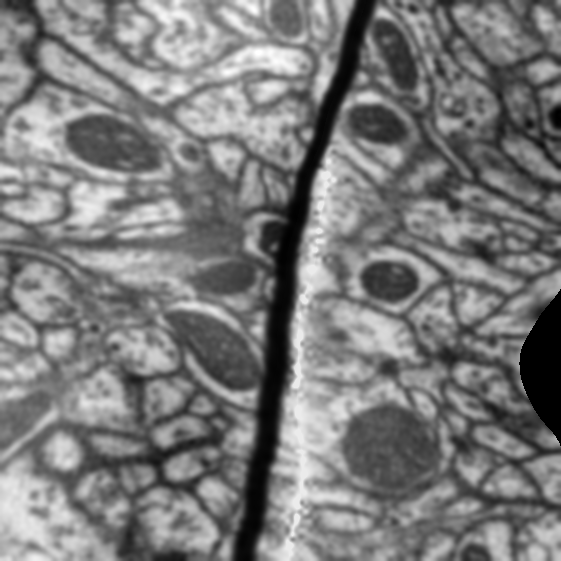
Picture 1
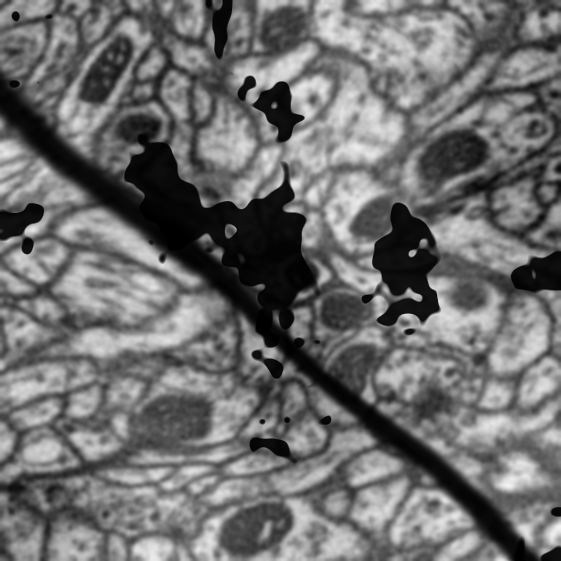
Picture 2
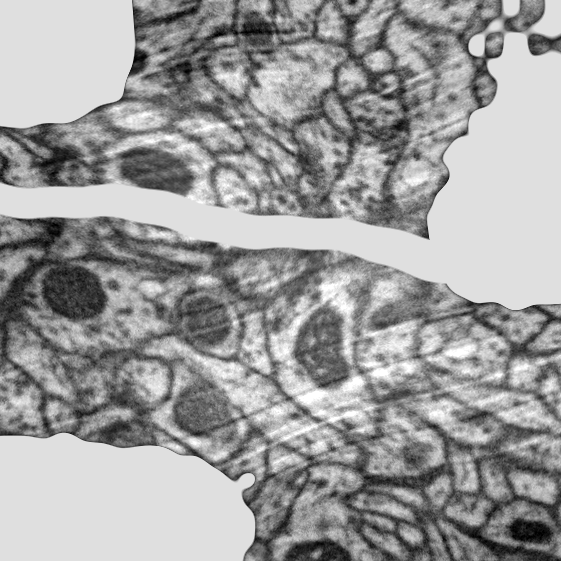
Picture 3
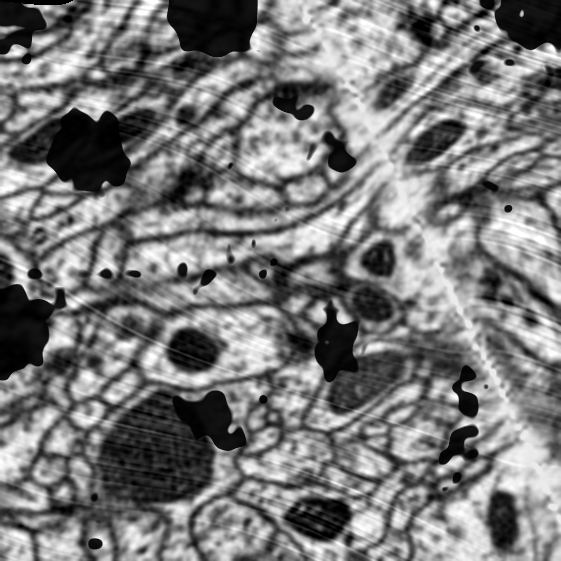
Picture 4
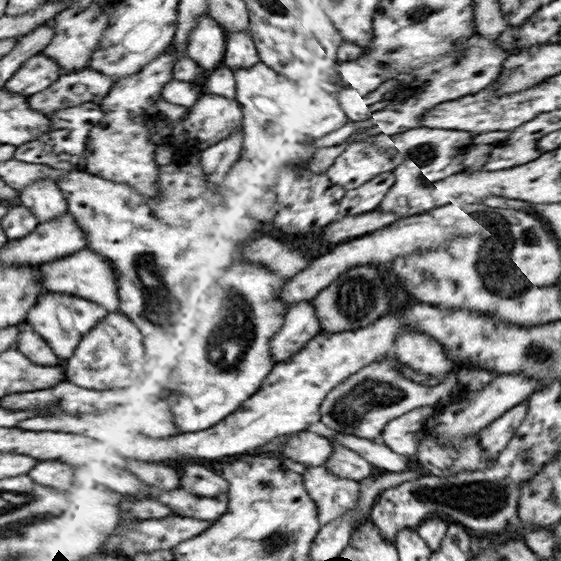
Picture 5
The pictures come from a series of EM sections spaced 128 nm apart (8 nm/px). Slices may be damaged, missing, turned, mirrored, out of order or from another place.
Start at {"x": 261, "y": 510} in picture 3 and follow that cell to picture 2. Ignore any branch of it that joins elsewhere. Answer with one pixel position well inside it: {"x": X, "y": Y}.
{"x": 305, "y": 438}

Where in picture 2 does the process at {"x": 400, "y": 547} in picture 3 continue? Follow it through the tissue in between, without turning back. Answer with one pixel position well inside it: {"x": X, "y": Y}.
{"x": 296, "y": 479}

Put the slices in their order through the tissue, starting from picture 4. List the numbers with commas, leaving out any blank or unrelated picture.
4, 1, 2, 3, 5

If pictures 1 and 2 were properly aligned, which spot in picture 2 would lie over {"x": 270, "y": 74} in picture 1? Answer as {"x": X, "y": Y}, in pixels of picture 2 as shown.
{"x": 295, "y": 76}

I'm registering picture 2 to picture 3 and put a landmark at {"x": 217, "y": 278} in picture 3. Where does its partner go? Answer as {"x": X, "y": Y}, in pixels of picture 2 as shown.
{"x": 330, "y": 282}

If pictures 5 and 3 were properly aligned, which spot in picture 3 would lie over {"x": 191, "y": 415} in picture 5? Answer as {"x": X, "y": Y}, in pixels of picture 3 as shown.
{"x": 377, "y": 433}

